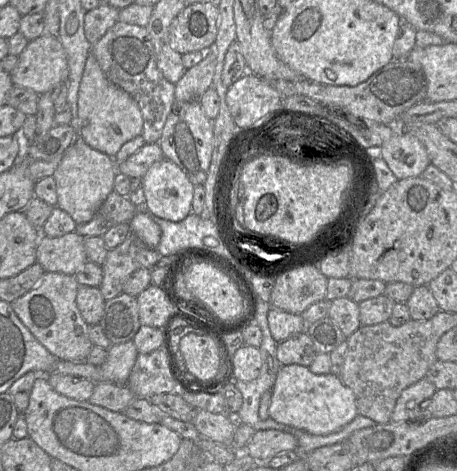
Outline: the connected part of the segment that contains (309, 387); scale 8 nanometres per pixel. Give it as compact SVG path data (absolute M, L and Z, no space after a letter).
M282 365L272 388L269 415L279 423L303 429L311 434L326 435L339 430L358 414L355 395L339 375L315 374L308 366Z

